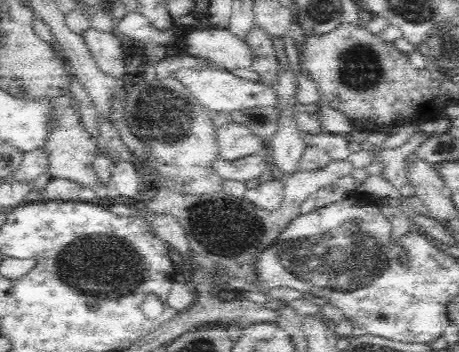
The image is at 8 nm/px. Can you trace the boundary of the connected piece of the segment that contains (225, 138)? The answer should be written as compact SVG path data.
M232 120L217 128L218 142L220 142L220 158L237 160L264 148L264 138L254 132L252 128Z

